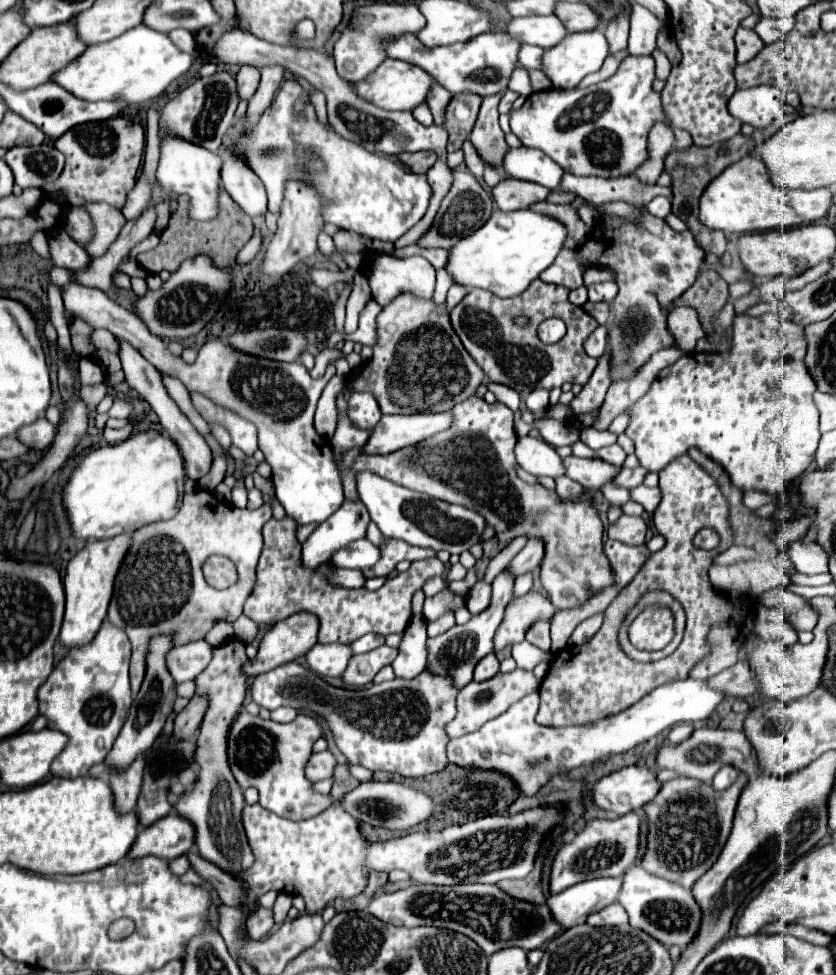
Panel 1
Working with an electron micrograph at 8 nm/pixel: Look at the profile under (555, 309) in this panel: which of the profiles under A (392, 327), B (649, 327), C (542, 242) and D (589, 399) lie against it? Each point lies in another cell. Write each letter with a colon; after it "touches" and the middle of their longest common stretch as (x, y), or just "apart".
A: touches (464, 347)
B: touches (553, 283)
C: touches (499, 295)
D: touches (591, 373)

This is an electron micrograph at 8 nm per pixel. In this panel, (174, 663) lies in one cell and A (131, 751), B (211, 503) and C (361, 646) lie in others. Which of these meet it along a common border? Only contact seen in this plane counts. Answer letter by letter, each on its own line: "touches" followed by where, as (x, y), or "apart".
A: touches (166, 665)
B: touches (188, 642)
C: apart

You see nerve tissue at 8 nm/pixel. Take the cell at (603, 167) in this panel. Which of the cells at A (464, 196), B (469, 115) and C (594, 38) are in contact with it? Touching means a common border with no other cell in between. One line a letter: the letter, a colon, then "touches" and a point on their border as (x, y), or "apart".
A: apart
B: apart
C: touches (564, 89)

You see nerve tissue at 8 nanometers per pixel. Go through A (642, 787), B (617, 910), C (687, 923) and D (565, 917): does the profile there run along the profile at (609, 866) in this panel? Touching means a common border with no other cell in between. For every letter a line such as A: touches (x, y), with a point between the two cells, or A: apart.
A: touches (625, 813)
B: apart
C: touches (627, 869)
D: touches (585, 881)

